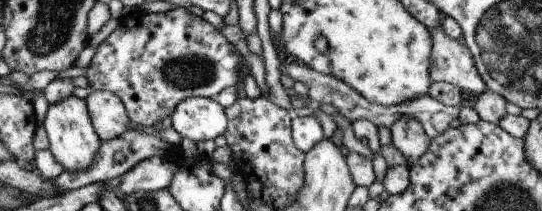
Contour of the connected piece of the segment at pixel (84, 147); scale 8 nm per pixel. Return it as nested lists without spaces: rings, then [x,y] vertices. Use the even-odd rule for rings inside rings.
[[[73,95],[64,102],[49,105],[43,127],[47,132],[52,154],[64,166],[64,170],[84,172],[86,168],[95,166],[103,148],[103,141],[96,133],[95,126],[92,123],[87,100],[82,100],[82,98]]]

